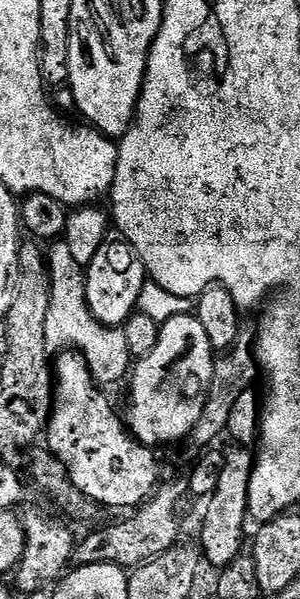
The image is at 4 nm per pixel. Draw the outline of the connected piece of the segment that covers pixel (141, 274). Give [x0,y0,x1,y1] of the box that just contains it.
[85,239,148,327]

